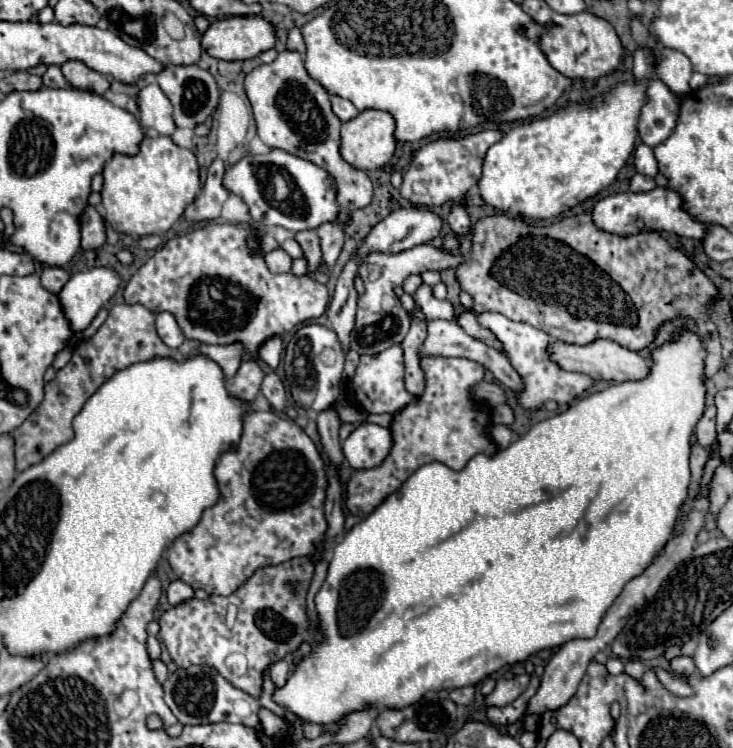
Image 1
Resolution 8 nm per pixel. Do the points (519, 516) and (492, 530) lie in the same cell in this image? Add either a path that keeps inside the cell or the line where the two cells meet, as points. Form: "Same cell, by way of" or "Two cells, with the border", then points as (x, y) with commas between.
Same cell, by way of (515, 528)

